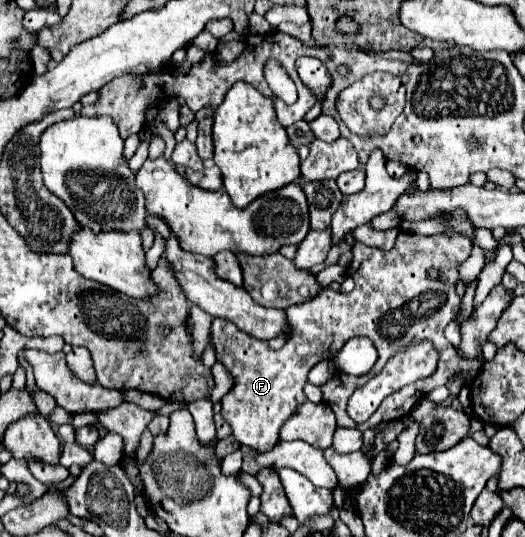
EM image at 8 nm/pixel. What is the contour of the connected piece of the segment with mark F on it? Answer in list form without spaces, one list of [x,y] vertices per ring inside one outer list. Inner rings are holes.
[[[404,230],[398,234],[394,248],[388,252],[356,242],[352,248],[354,258],[348,266],[348,274],[356,282],[354,290],[350,294],[326,290],[314,300],[289,307],[286,315],[294,334],[290,334],[288,342],[280,350],[270,350],[268,342],[246,336],[246,332],[242,332],[236,324],[230,324],[230,320],[214,318],[210,336],[214,340],[212,344],[216,350],[216,360],[222,362],[236,378],[234,388],[222,398],[222,416],[232,426],[232,434],[238,444],[250,446],[256,452],[272,450],[278,442],[278,428],[282,426],[282,420],[286,420],[286,416],[290,416],[290,412],[294,412],[306,400],[302,386],[306,384],[308,370],[320,360],[334,358],[334,352],[338,352],[338,348],[342,348],[342,344],[352,336],[368,336],[378,350],[378,360],[367,374],[355,377],[355,383],[354,376],[336,374],[322,384],[322,398],[336,414],[336,424],[340,428],[358,428],[360,432],[366,432],[380,422],[400,420],[426,392],[444,386],[456,370],[464,370],[465,383],[473,380],[486,360],[458,358],[454,346],[444,338],[444,328],[456,318],[460,308],[460,298],[456,294],[456,268],[470,256],[470,250],[472,242],[466,236],[420,236]],[[430,270],[438,272],[438,280],[430,280]],[[422,338],[430,338],[440,352],[440,362],[434,376],[411,383],[402,388],[402,392],[388,396],[370,420],[364,424],[354,424],[346,416],[346,400],[350,398],[350,391],[379,374],[386,360],[396,350],[408,348]]]

